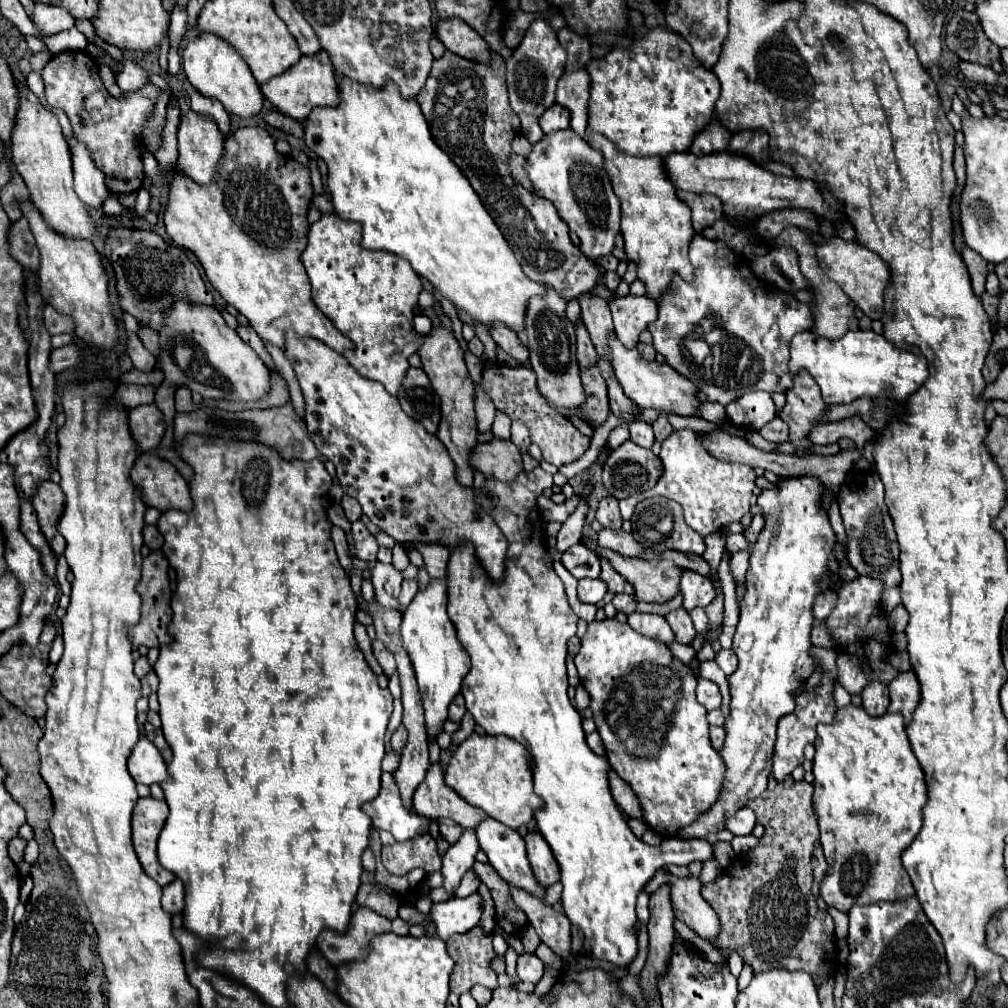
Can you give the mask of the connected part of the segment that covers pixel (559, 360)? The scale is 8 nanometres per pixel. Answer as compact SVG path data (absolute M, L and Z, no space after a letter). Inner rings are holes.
M546 286L546 294L542 298L530 298L524 330L518 332L518 338L530 352L530 366L538 376L538 390L542 396L560 408L580 412L584 404L584 390L578 374L574 324L566 316L566 300L554 292L552 286Z

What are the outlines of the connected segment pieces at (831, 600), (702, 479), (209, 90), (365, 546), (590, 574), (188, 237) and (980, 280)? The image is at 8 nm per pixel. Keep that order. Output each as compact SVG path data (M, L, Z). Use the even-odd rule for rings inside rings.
M822 590L818 594L818 598L814 600L814 606L812 606L812 614L818 618L818 620L826 620L826 616L830 614L830 610L834 608L836 604L836 594L832 590Z
M692 430L672 432L662 442L660 460L662 460L664 472L662 472L658 484L638 496L626 498L627 506L625 506L626 500L620 501L620 512L624 520L632 518L638 500L643 501L650 496L664 496L664 498L678 502L684 510L686 524L692 530L696 530L702 538L706 538L708 534L722 532L732 522L740 522L740 516L744 516L750 510L750 498L752 498L752 490L756 486L754 468L750 468L746 464L736 464L736 462L726 462L726 460L714 458L706 448L702 448L696 432L692 432ZM629 500L634 502L630 512Z
M202 34L196 40L188 42L188 46L182 52L182 66L190 80L190 84L208 98L216 98L222 102L224 110L228 114L236 114L240 118L256 116L262 110L264 96L260 92L258 82L250 74L250 68L242 60L242 56L236 54L234 48L230 48L228 42L222 38L216 38L214 34Z
M352 522L352 534L354 534L354 542L356 542L356 552L360 560L366 562L376 562L376 554L378 554L378 542L376 538L366 530L364 522Z
M576 544L570 550L566 550L562 556L562 564L578 580L580 578L598 578L598 574L600 574L600 558L596 556L594 550L590 550L584 544Z
M238 128L224 142L224 156L218 164L218 174L210 186L190 182L186 174L176 170L170 180L168 202L164 208L164 226L168 236L182 248L192 250L200 260L214 290L244 314L250 326L262 340L284 348L284 334L288 328L296 330L298 336L320 338L336 352L352 350L352 342L340 334L334 324L316 308L310 298L310 280L302 266L300 254L306 246L308 220L306 212L312 202L310 172L296 160L282 156L274 148L274 138L262 128Z
M964 246L964 250L962 250L962 258L964 258L964 264L968 266L974 292L976 292L978 296L982 296L982 292L984 292L984 282L986 282L986 274L988 274L988 268L986 268L988 264L986 264L976 252L972 252L968 246Z

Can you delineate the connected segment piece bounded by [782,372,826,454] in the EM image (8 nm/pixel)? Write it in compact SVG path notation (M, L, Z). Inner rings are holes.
M808 372L794 376L794 386L786 392L786 406L782 410L782 420L790 426L790 442L798 446L798 454L808 452L808 432L818 426L820 416L824 414L826 404L820 398L818 384L810 378Z

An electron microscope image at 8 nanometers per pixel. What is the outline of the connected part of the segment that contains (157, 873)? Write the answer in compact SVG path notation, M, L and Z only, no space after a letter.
M152 796L140 798L132 812L132 840L136 856L144 872L154 878L160 886L170 884L176 876L162 868L156 856L156 840L168 818L168 804L164 800L154 800Z

